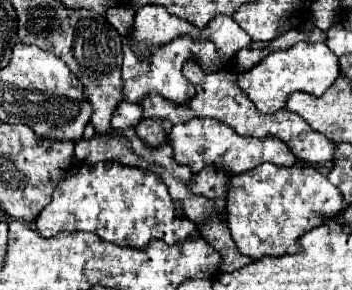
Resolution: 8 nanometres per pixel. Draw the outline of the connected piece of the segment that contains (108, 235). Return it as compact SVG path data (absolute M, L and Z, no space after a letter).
M114 161L82 165L74 175L60 181L50 205L36 219L36 229L42 237L54 237L54 233L62 231L92 231L108 243L136 249L146 247L152 239L182 243L196 233L196 225L190 219L176 215L168 187L160 177Z

